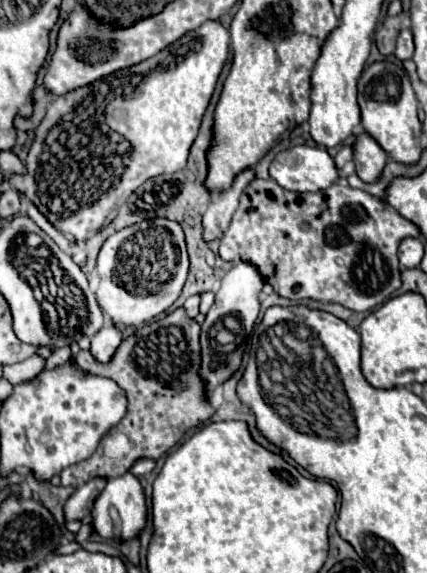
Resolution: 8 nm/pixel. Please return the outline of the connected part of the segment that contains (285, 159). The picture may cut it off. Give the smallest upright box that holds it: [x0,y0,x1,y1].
[270,145,340,191]

